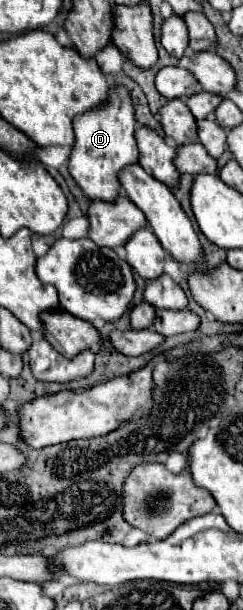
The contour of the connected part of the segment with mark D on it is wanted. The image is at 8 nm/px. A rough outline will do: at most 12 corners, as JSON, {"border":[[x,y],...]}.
{"border":[[129,90],[75,118],[69,172],[95,202],[139,164]]}

